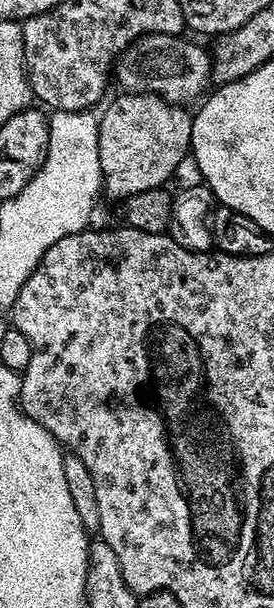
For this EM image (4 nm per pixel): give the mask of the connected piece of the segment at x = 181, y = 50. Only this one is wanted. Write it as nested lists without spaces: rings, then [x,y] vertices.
[[[181,35],[141,36],[118,57],[112,69],[116,84],[118,80],[119,86],[122,87],[119,89],[130,94],[135,92],[157,94],[175,106],[189,105],[189,100],[197,101],[207,91],[206,83],[211,83],[212,80],[212,56],[200,45],[182,39]]]

